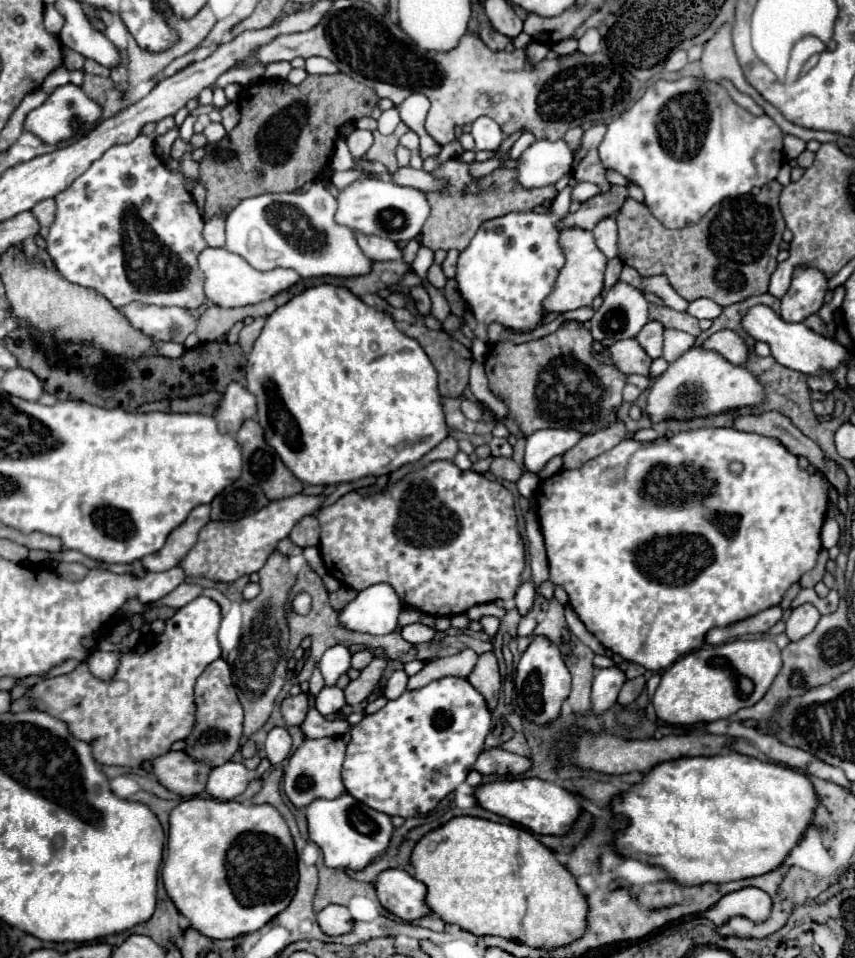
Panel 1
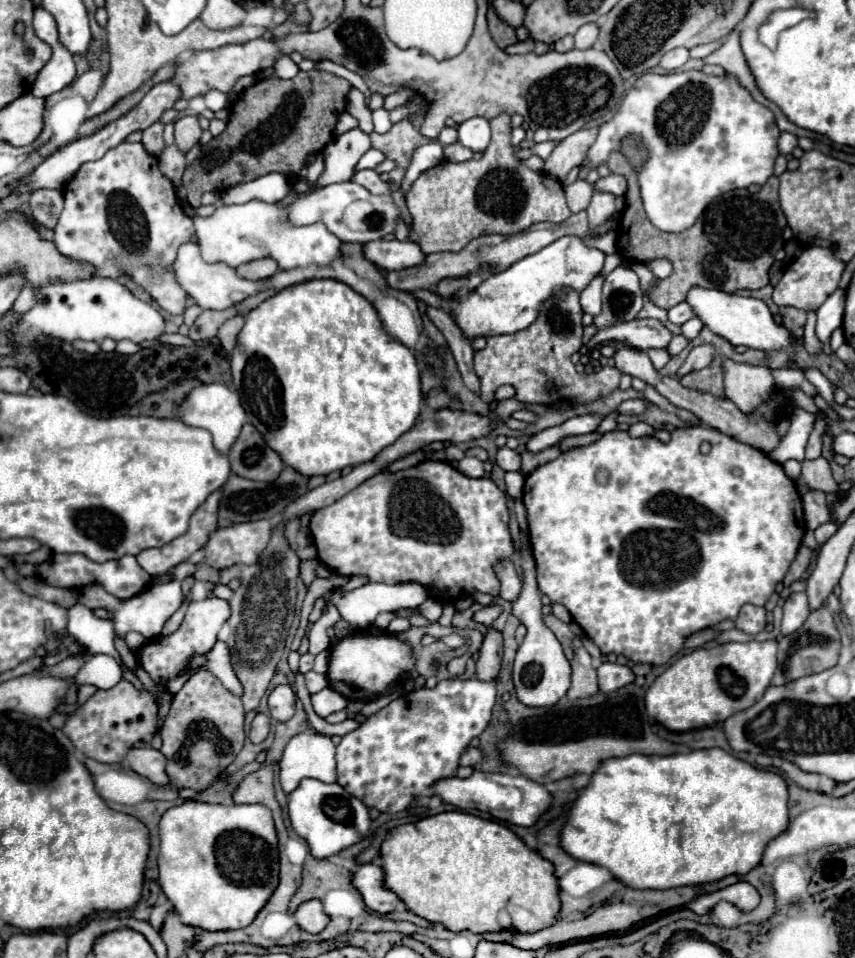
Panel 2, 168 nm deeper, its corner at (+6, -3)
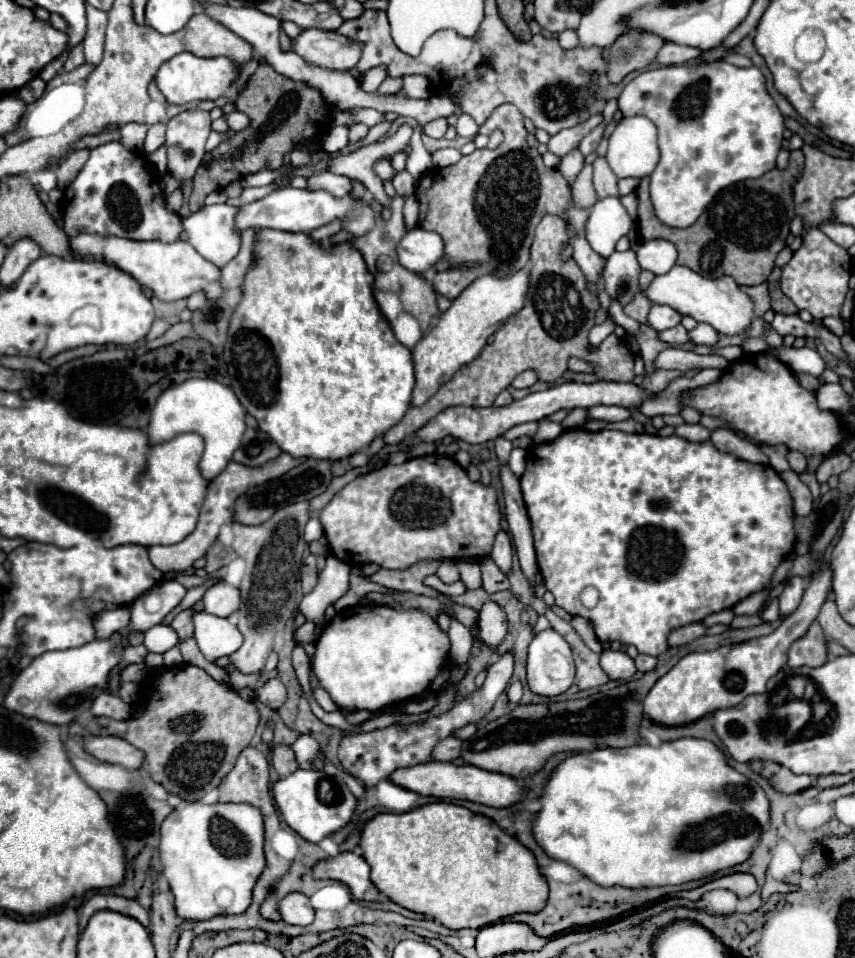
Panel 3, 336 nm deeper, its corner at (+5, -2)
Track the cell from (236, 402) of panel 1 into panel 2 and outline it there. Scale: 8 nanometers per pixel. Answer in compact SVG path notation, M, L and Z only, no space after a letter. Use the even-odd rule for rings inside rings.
M202 383L202 385L194 387L182 399L182 403L176 407L176 419L184 421L186 425L202 427L202 429L210 431L212 437L214 437L216 451L228 455L228 449L232 447L232 441L236 441L242 425L246 423L246 413L240 405L240 397L238 397L236 391L232 391L232 389L228 389L226 385L220 385L220 383L210 383L210 385Z

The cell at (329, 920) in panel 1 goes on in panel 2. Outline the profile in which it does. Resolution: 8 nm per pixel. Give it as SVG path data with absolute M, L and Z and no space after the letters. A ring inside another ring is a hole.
M304 901L296 909L294 919L298 927L304 929L306 933L320 933L328 923L328 915L324 913L324 907L320 901Z

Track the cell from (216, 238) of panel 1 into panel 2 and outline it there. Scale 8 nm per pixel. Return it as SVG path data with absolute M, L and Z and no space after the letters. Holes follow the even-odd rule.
M268 173L264 177L258 177L250 183L236 185L222 193L222 203L246 203L252 199L266 201L266 203L280 203L292 189L292 181L284 177L282 173Z

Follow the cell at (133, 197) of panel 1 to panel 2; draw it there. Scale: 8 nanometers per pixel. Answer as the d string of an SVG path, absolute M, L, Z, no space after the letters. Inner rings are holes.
M126 143L112 147L106 151L102 159L84 163L78 173L68 181L64 187L64 209L60 213L58 225L54 227L54 243L60 253L76 259L88 261L96 265L98 277L112 277L130 275L142 289L146 289L162 309L170 315L182 315L186 309L186 291L176 283L174 275L166 269L176 257L176 251L182 243L190 241L194 235L192 219L182 211L180 203L176 201L174 185L168 181L160 169L158 159L142 147L142 143Z

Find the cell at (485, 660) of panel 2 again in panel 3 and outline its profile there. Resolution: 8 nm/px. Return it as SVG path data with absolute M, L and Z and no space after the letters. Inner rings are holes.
M487 602L479 612L479 630L475 630L475 634L495 652L507 634L507 618L503 608L499 608L495 602Z

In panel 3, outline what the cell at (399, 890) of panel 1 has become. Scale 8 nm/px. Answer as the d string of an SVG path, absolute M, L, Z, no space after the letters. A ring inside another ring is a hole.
M341 852L339 856L325 860L325 864L317 864L317 868L313 868L313 876L343 882L345 886L349 886L353 898L359 902L381 900L381 892L371 882L369 864L355 852Z

